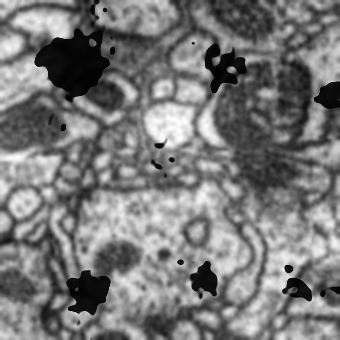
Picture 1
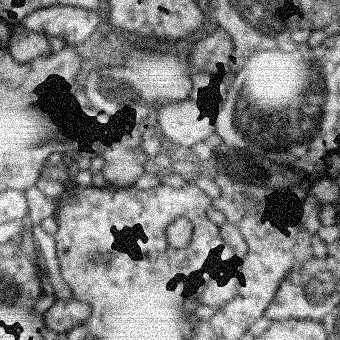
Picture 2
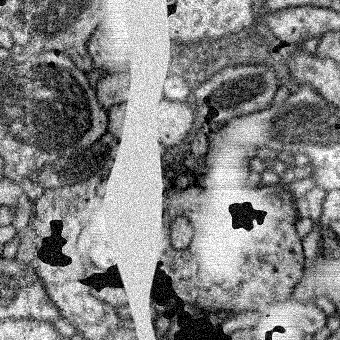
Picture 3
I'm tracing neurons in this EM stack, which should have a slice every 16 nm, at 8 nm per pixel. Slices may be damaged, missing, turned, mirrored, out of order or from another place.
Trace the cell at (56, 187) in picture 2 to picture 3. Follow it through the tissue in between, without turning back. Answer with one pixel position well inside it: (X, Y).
(297, 189)

